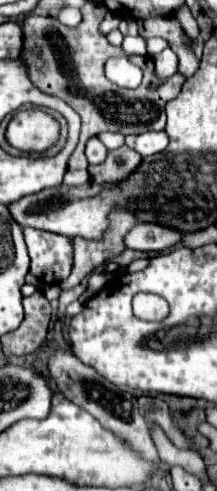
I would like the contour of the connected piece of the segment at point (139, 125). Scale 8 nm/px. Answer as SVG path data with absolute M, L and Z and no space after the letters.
M27 17L23 21L23 37L25 37L23 39L23 57L25 57L27 67L29 67L31 83L39 91L43 91L47 95L55 95L55 97L63 99L65 103L69 103L83 119L79 145L69 159L69 169L87 169L85 143L87 143L87 139L91 139L91 137L95 137L103 131L115 131L115 133L123 133L123 135L139 135L139 133L145 133L145 131L163 131L165 129L165 103L179 95L183 81L185 81L185 77L181 73L175 73L157 91L149 91L149 83L153 81L153 61L151 61L151 57L131 57L131 61L137 63L143 69L143 83L137 87L137 93L135 93L131 89L123 89L123 87L111 83L105 77L103 65L109 57L117 55L119 49L113 47L103 33L99 33L99 27L73 27L71 29L71 27L61 25L55 17Z

